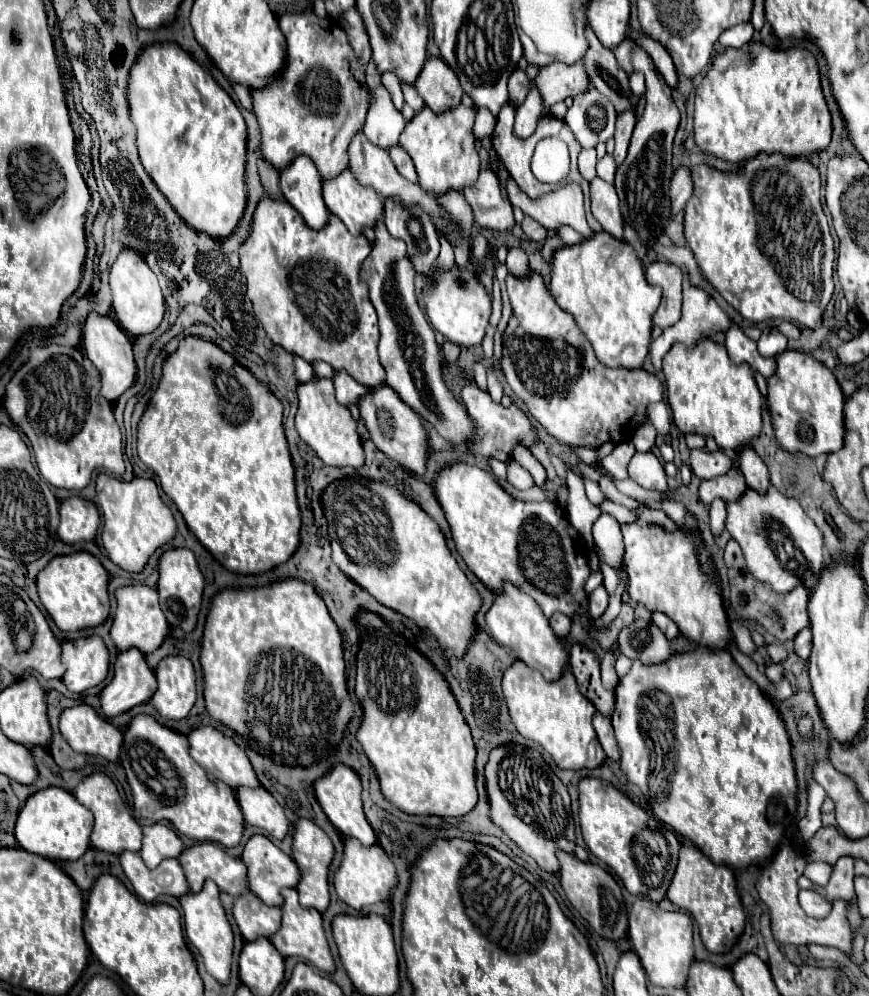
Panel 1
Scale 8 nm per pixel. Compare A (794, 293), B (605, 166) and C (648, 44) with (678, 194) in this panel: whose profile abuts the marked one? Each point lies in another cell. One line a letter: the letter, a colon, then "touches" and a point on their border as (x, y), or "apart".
A: touches (691, 189)
B: apart
C: apart

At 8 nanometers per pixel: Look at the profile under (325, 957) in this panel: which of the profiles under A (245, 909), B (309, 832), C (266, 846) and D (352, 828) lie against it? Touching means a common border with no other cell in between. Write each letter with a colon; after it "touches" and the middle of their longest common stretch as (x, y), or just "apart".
A: touches (280, 924)
B: touches (306, 907)
C: touches (282, 895)
D: apart

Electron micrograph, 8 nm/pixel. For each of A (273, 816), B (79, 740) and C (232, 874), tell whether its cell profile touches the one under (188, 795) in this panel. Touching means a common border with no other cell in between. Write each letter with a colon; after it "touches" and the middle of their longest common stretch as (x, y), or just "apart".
A: touches (239, 806)
B: touches (121, 745)
C: touches (212, 842)

